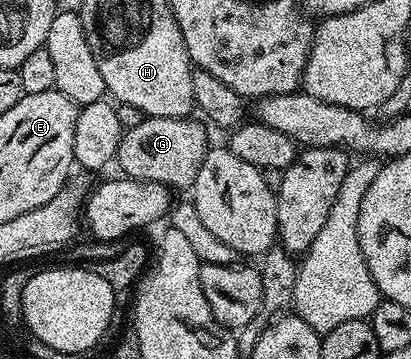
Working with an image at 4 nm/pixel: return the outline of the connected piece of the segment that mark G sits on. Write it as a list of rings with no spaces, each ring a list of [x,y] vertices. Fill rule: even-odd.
[[[150,118],[127,127],[118,144],[115,165],[121,166],[123,173],[140,182],[157,182],[173,191],[187,191],[202,168],[202,160],[210,149],[208,134],[204,131],[205,123],[192,122],[187,118]],[[204,125],[204,126],[203,126]],[[176,189],[176,190],[175,190]]]

